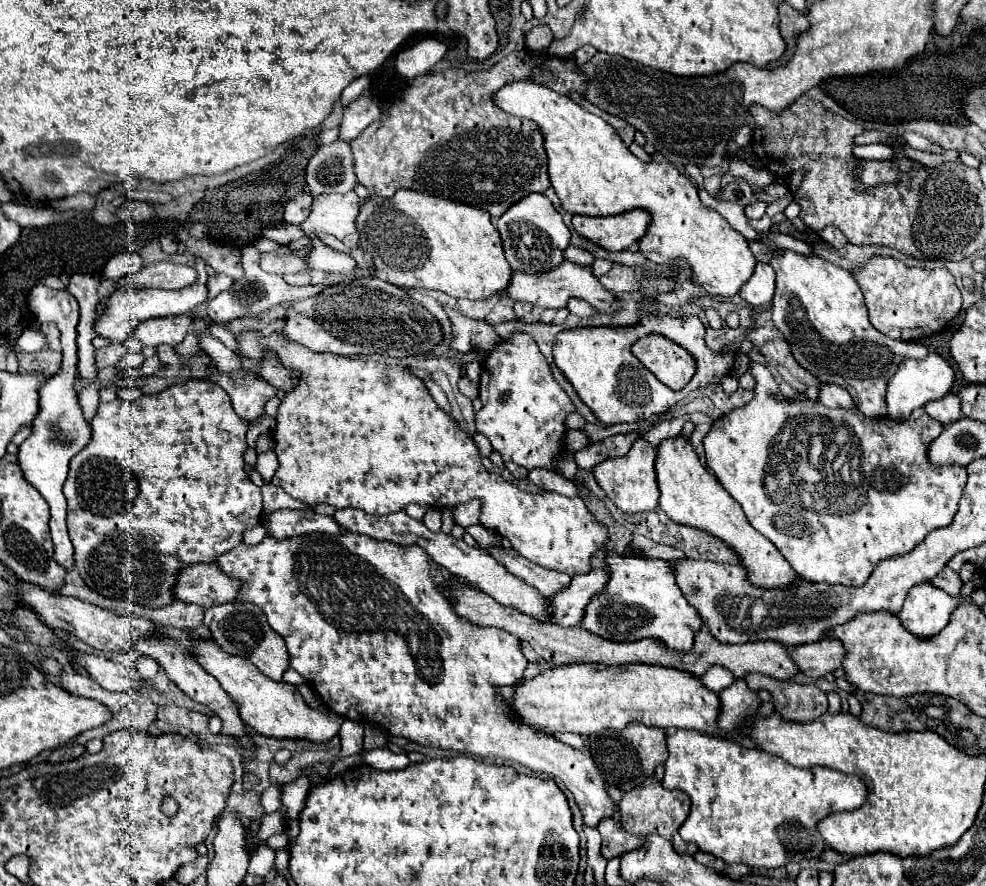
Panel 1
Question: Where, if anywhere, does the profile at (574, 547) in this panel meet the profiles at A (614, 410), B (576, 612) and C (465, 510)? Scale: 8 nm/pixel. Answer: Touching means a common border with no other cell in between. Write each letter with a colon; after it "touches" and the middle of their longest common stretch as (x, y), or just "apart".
A: apart
B: touches (581, 574)
C: touches (470, 500)

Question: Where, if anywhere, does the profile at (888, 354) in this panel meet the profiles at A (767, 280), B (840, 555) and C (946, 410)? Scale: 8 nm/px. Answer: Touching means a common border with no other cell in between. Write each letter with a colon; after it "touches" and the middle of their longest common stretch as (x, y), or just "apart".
A: touches (775, 282)
B: touches (866, 415)
C: apart

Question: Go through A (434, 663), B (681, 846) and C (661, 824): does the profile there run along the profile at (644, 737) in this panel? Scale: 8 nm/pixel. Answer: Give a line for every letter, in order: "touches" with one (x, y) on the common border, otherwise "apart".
A: touches (596, 766)
B: apart
C: touches (638, 785)

